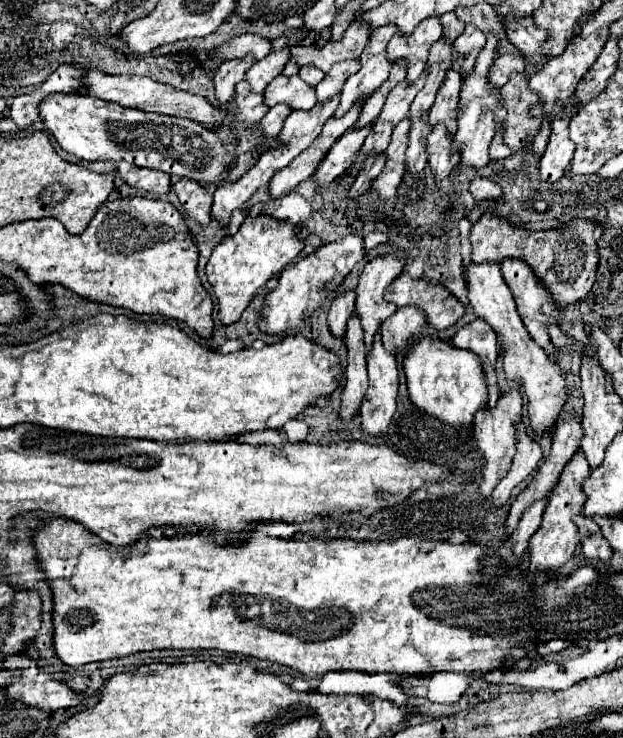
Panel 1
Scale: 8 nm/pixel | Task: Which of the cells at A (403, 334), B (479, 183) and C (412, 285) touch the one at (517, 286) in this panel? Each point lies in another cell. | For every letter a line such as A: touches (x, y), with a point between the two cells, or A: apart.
A: apart
B: apart
C: apart

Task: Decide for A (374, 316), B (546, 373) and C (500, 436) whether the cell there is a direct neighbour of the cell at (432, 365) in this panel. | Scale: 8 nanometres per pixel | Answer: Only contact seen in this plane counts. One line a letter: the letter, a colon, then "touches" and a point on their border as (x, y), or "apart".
A: apart
B: apart
C: touches (476, 415)

